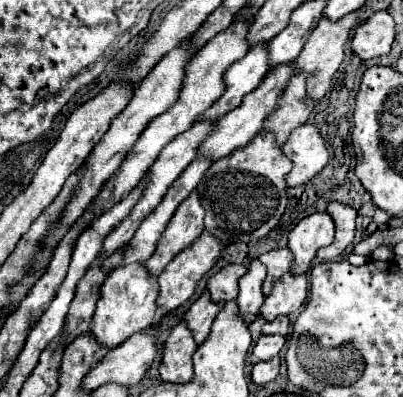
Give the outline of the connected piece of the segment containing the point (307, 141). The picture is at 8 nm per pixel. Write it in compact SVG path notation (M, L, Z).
M302 124L290 132L282 152L292 160L292 170L286 176L288 186L308 184L328 162L326 144L314 124Z

